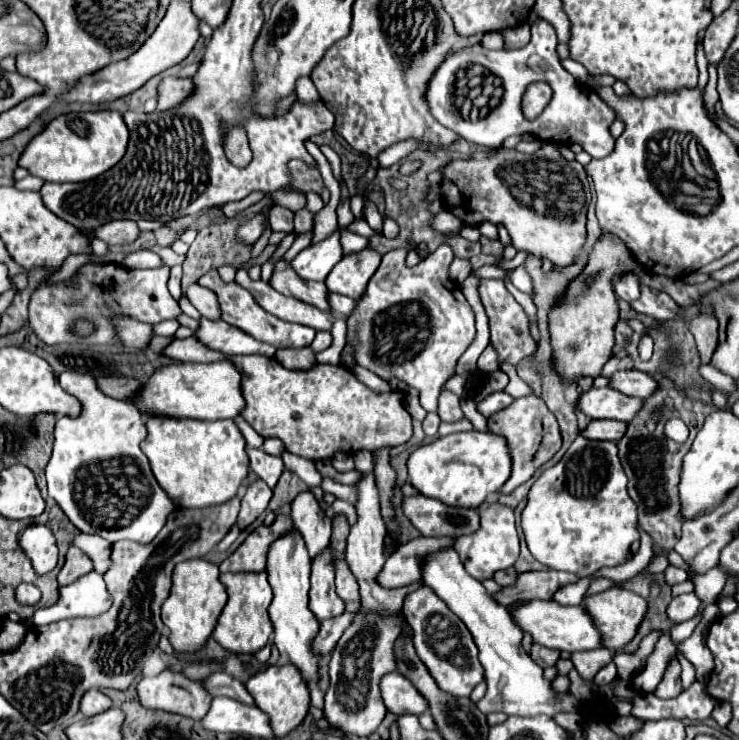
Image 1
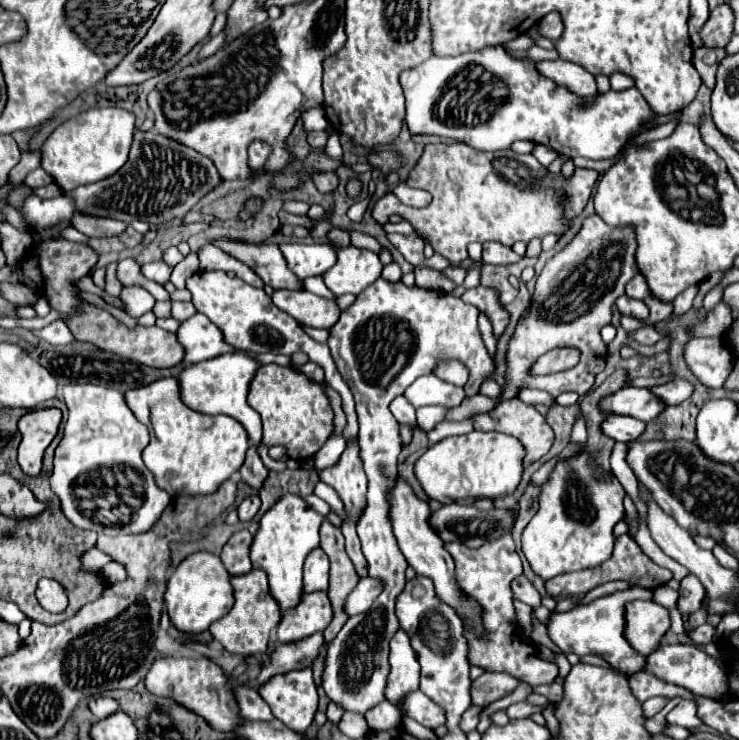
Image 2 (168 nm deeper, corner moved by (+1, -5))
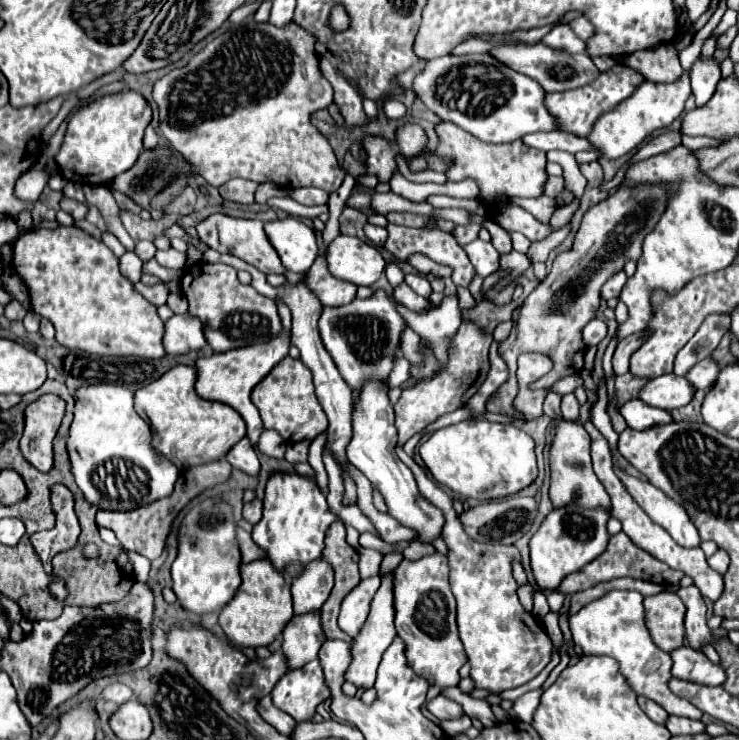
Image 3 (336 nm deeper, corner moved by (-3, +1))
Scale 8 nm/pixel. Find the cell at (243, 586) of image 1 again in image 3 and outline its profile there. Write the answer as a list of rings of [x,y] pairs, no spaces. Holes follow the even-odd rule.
[[[253,560],[241,566],[243,584],[237,594],[221,608],[219,626],[223,628],[227,640],[235,646],[269,646],[285,628],[285,624],[293,618],[293,602],[291,602],[291,584],[283,574],[273,570],[273,564],[267,560]]]

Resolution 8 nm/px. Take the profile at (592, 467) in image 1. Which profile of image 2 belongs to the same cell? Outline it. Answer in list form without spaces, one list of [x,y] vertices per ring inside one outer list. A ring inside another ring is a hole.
[[[581,416],[573,426],[571,442],[579,446],[579,452],[553,468],[549,480],[541,486],[539,510],[523,530],[523,554],[529,558],[533,572],[543,580],[565,572],[595,568],[609,560],[615,544],[613,526],[625,518],[623,500],[627,492],[611,470],[605,470],[593,460]]]

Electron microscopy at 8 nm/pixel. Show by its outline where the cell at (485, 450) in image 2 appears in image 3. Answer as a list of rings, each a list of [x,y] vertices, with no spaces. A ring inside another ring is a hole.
[[[465,420],[437,430],[419,446],[419,454],[431,476],[461,496],[481,498],[491,488],[505,488],[505,496],[527,488],[539,474],[535,442],[515,424],[491,424],[485,420]]]

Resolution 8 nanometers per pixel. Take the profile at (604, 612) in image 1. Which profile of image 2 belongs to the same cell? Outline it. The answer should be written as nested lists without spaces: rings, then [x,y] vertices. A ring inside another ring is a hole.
[[[633,600],[625,604],[625,640],[641,656],[649,656],[669,630],[669,612],[657,602]]]

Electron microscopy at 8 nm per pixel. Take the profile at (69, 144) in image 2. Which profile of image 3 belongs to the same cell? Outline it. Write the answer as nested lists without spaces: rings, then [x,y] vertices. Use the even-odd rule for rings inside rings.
[[[123,90],[97,98],[69,120],[61,150],[55,156],[59,168],[69,180],[107,184],[137,162],[143,150],[143,134],[151,122],[151,116],[153,112],[149,102],[135,90]]]

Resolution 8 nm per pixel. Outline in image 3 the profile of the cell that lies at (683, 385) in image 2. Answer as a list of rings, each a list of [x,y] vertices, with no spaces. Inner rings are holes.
[[[705,358],[689,370],[687,380],[693,384],[693,388],[705,390],[707,386],[711,386],[715,382],[717,374],[719,374],[719,364],[713,358]]]

